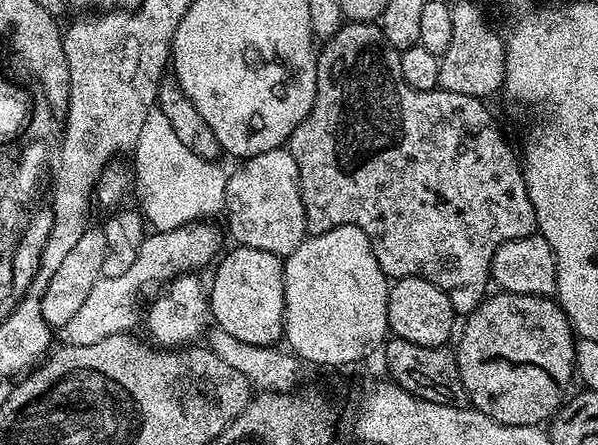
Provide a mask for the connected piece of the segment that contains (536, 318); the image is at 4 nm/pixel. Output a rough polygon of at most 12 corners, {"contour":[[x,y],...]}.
{"contour":[[501,290],[457,337],[467,401],[542,426],[575,379],[557,299]]}

